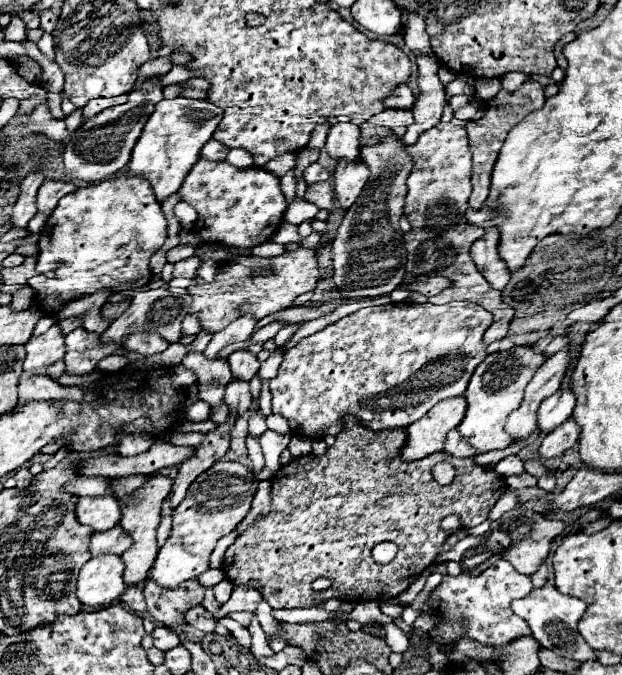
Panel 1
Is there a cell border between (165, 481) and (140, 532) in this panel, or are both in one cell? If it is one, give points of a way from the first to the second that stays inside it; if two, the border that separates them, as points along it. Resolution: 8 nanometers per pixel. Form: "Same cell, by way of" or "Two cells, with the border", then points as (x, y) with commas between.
Same cell, by way of (145, 507)

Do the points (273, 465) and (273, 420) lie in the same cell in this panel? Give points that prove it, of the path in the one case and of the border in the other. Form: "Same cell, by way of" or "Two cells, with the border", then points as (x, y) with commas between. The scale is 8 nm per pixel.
Two cells, with the border (269, 429), (273, 432), (280, 433), (280, 435), (286, 435), (286, 433), (290, 433)

